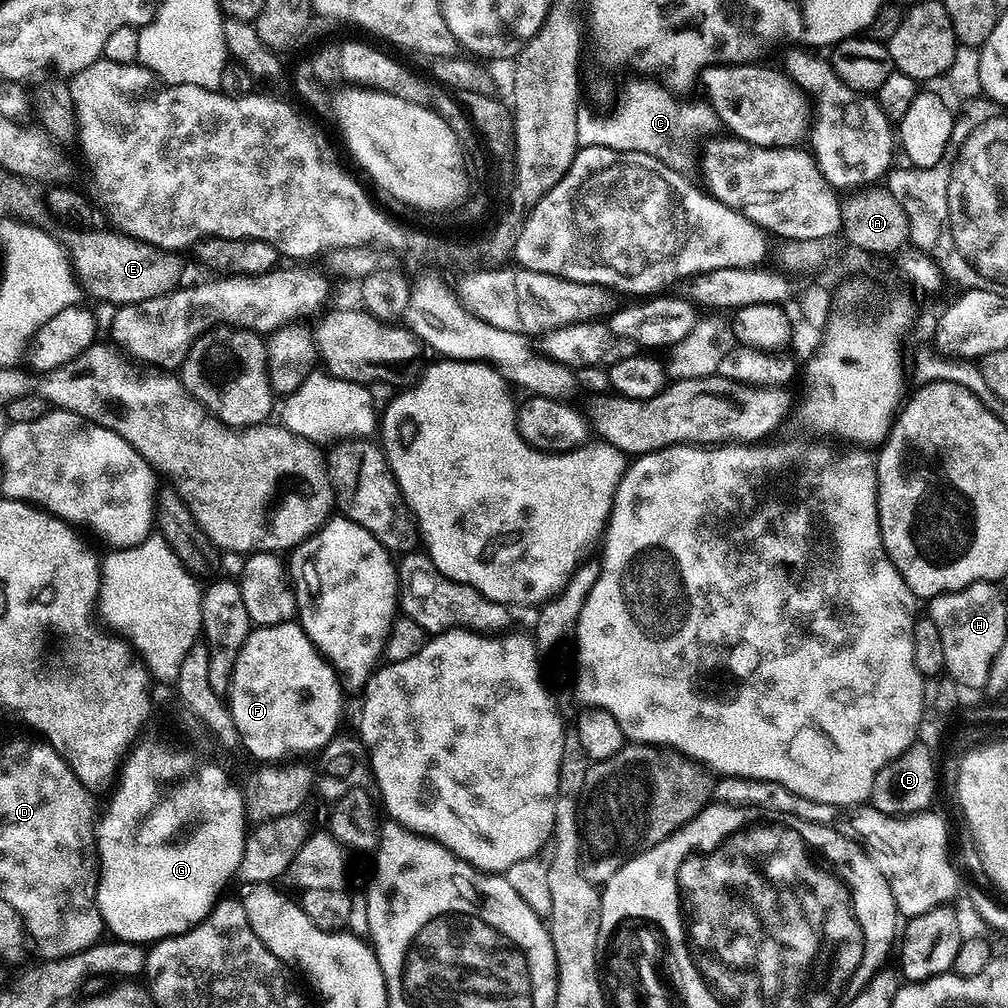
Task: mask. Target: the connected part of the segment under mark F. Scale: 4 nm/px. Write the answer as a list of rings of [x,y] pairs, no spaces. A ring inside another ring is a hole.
[[[299,623],[265,624],[249,632],[234,662],[230,685],[230,709],[239,743],[257,762],[280,762],[298,752],[323,750],[341,731],[340,715],[344,712],[342,681],[331,664],[310,642]]]

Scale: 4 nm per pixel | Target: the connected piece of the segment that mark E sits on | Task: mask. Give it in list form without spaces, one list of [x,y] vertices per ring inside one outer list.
[[[70,228],[60,236],[77,283],[87,295],[122,307],[166,295],[181,285],[182,264],[176,252],[168,252],[112,228],[90,229]]]

